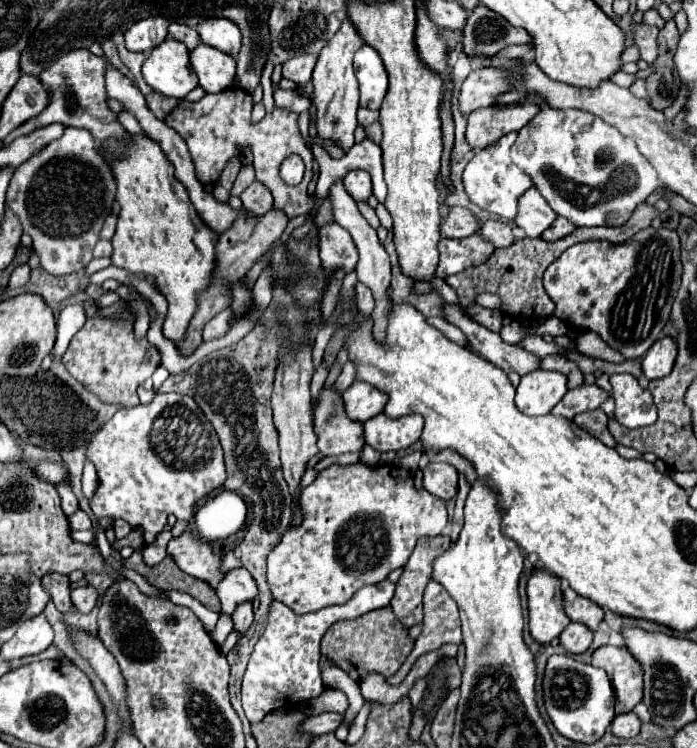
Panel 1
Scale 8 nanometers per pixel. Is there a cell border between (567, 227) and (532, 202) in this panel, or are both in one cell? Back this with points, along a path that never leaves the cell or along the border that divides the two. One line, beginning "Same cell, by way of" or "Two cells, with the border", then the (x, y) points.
Two cells, with the border (542, 237), (544, 230), (546, 230), (546, 228), (549, 228), (554, 223), (554, 220), (556, 220), (557, 216)

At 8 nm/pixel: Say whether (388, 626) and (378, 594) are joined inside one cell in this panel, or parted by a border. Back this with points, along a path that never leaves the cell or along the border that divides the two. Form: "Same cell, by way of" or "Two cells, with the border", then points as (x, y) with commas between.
Two cells, with the border (321, 656), (322, 638), (332, 624), (344, 620), (355, 620), (368, 612), (390, 605)

